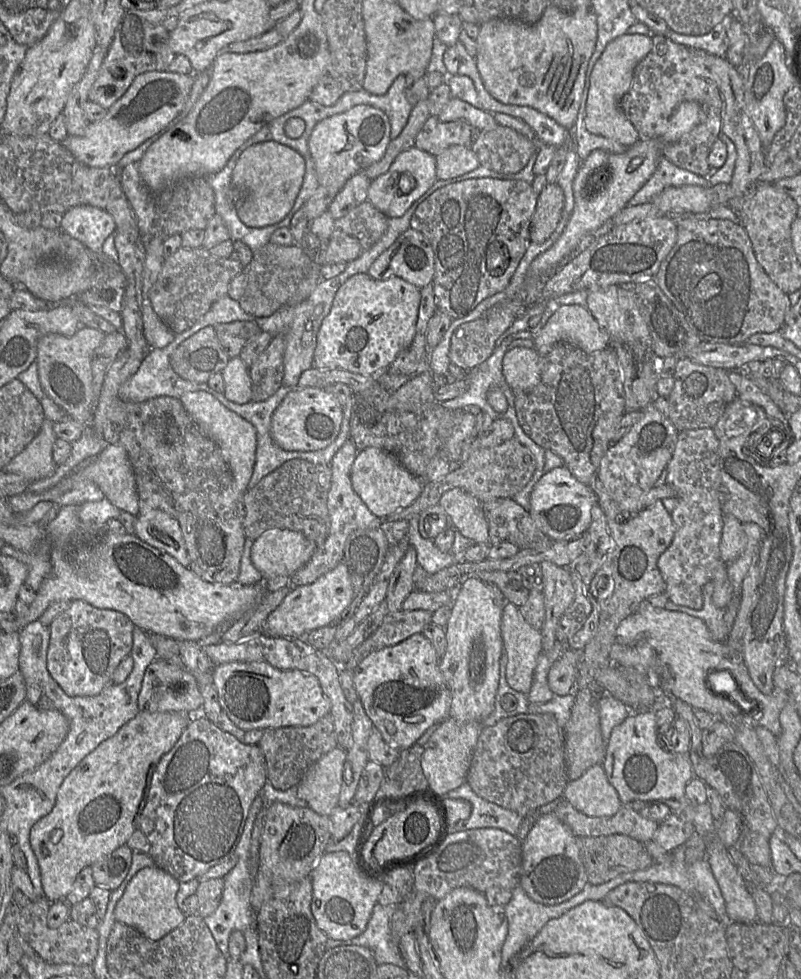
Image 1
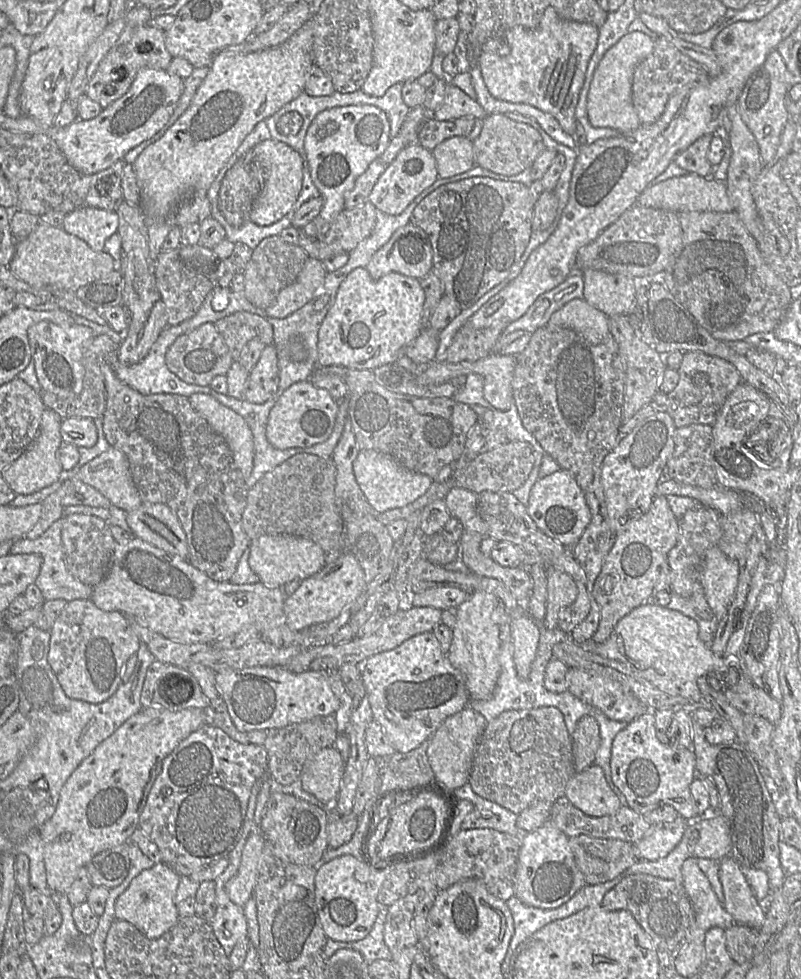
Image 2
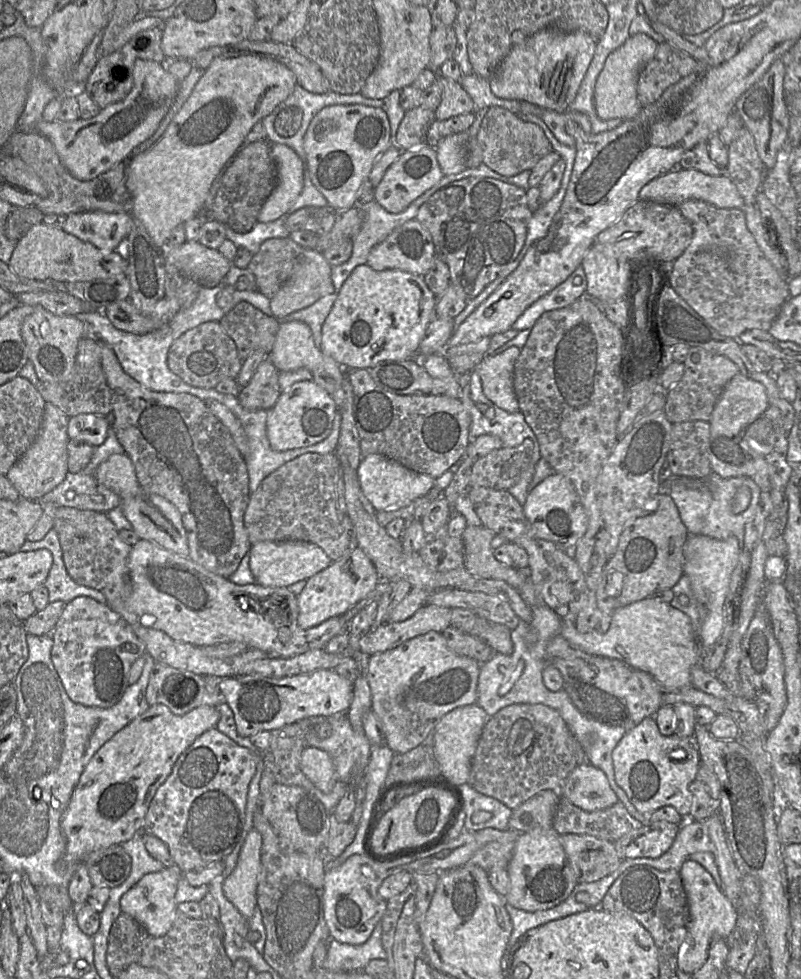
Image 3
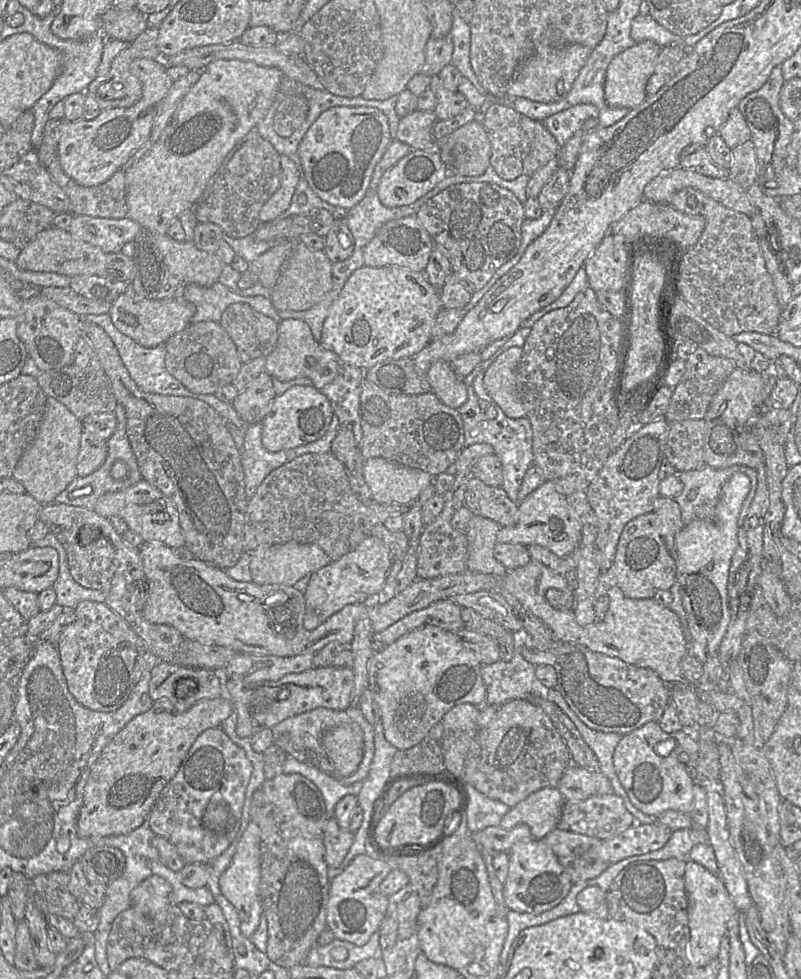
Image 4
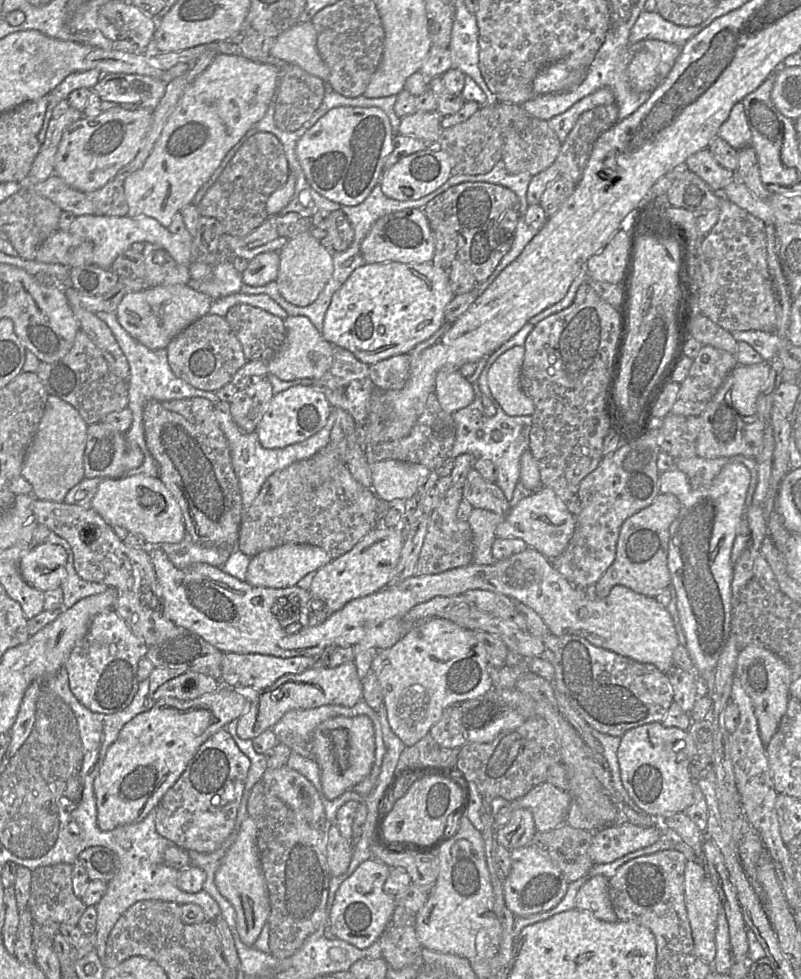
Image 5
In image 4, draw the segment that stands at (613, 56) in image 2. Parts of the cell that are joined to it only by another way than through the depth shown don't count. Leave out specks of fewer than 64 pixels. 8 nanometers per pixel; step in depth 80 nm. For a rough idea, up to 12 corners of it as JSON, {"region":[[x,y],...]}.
{"region":[[642,41],[616,55],[606,70],[611,108],[647,97],[661,47]]}

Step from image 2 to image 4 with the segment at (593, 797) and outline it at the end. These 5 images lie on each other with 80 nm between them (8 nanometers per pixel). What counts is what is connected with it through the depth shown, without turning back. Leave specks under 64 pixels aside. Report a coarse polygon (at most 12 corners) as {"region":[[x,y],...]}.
{"region":[[570,766],[557,789],[566,801],[611,794],[601,771]]}

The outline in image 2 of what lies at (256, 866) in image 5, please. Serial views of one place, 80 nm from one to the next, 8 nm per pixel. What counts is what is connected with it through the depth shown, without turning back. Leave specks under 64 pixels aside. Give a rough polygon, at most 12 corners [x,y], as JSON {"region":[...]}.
{"region":[[254,828],[236,875],[226,883],[229,899],[244,907],[253,896],[264,836]]}

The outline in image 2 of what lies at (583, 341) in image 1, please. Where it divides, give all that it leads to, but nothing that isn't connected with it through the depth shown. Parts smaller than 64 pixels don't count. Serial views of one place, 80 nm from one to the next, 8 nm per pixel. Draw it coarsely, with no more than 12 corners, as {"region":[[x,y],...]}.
{"region":[[573,299],[547,326],[572,329],[592,345],[612,336],[609,317]]}

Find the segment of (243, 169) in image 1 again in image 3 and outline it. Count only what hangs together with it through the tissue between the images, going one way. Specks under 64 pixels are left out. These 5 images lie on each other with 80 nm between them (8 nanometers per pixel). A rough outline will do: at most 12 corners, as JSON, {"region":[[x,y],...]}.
{"region":[[271,144],[277,184],[258,214],[260,223],[285,215],[304,185],[302,161]]}

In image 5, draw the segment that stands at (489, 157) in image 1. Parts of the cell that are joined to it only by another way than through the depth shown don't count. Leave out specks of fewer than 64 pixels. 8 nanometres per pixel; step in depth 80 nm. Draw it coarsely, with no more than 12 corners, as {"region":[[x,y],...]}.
{"region":[[497,102],[509,174],[550,167],[562,143],[547,121]]}

